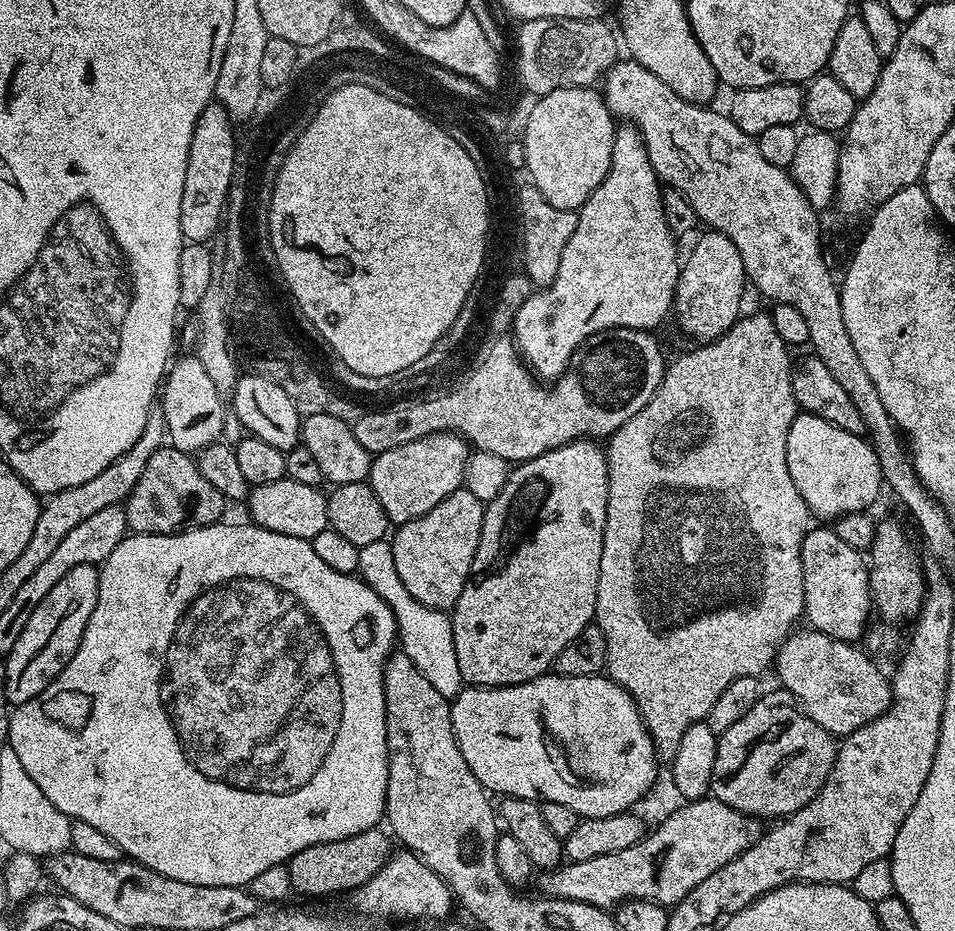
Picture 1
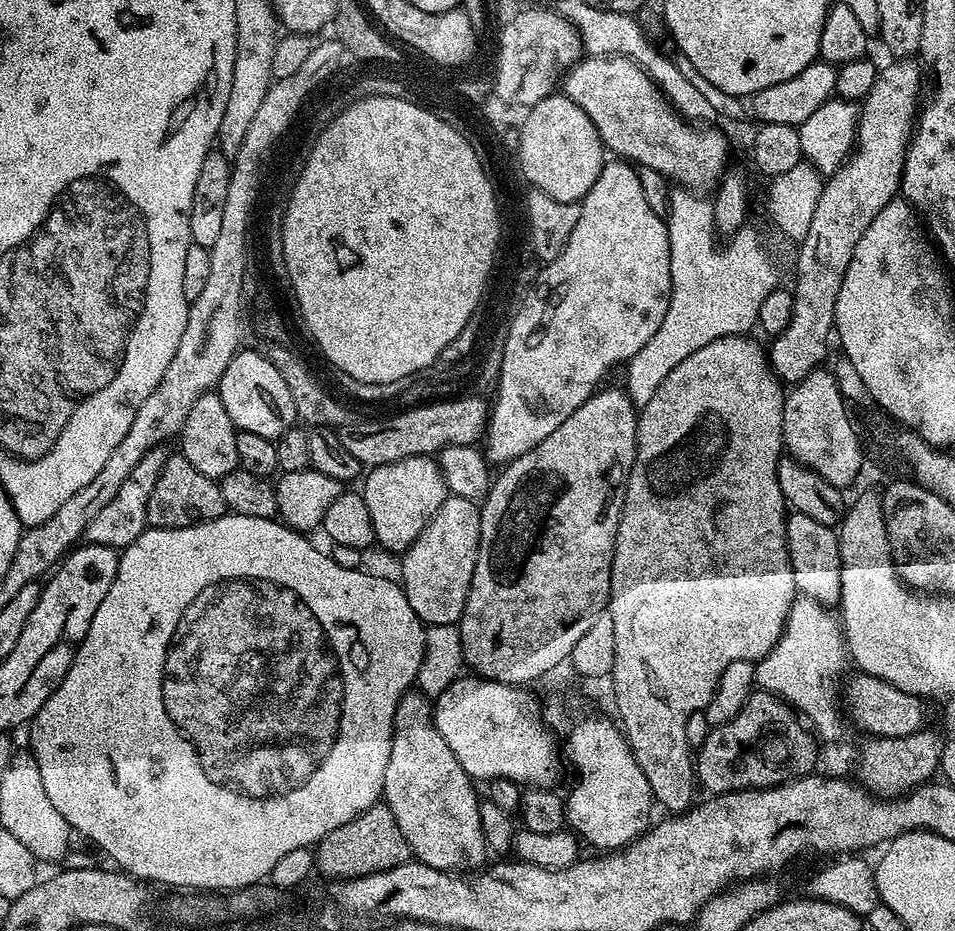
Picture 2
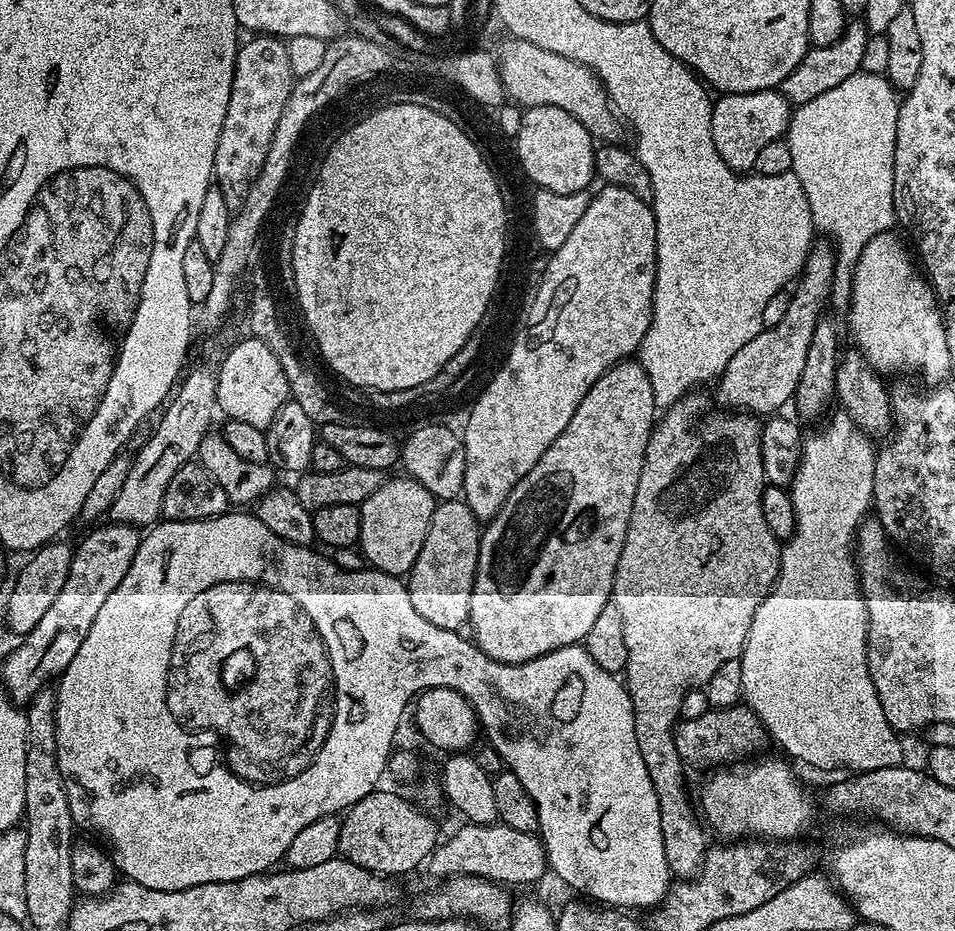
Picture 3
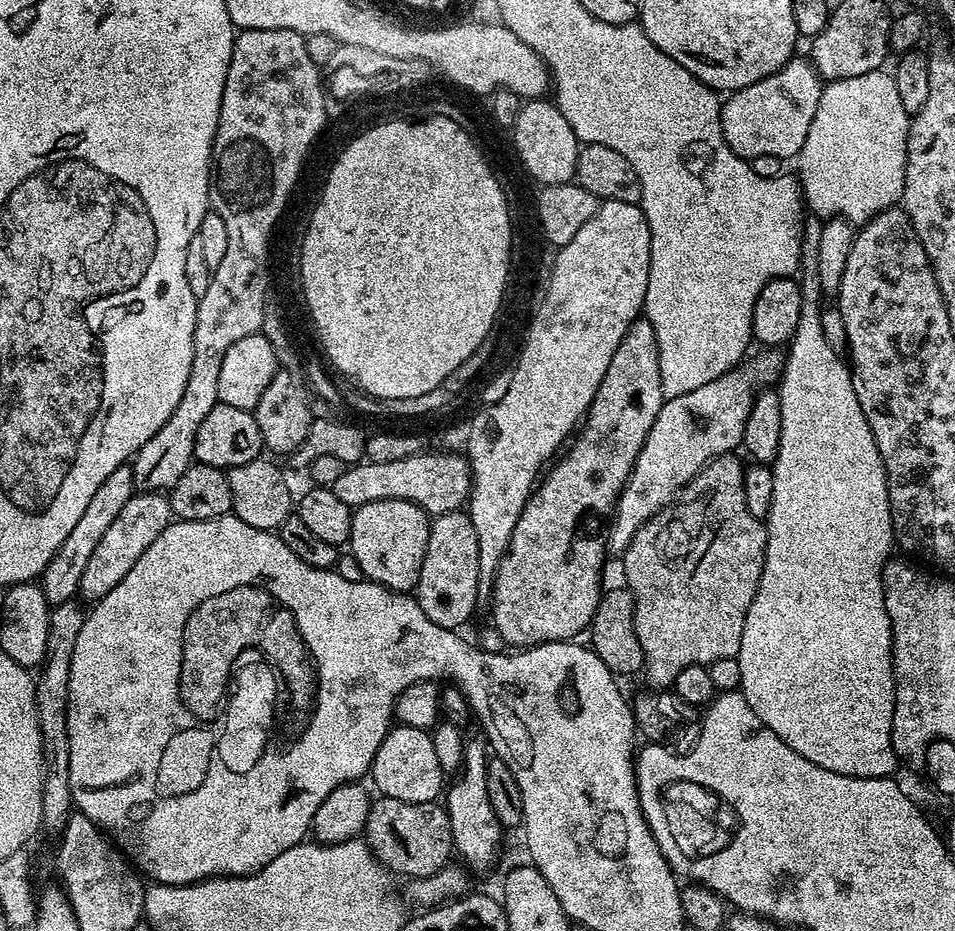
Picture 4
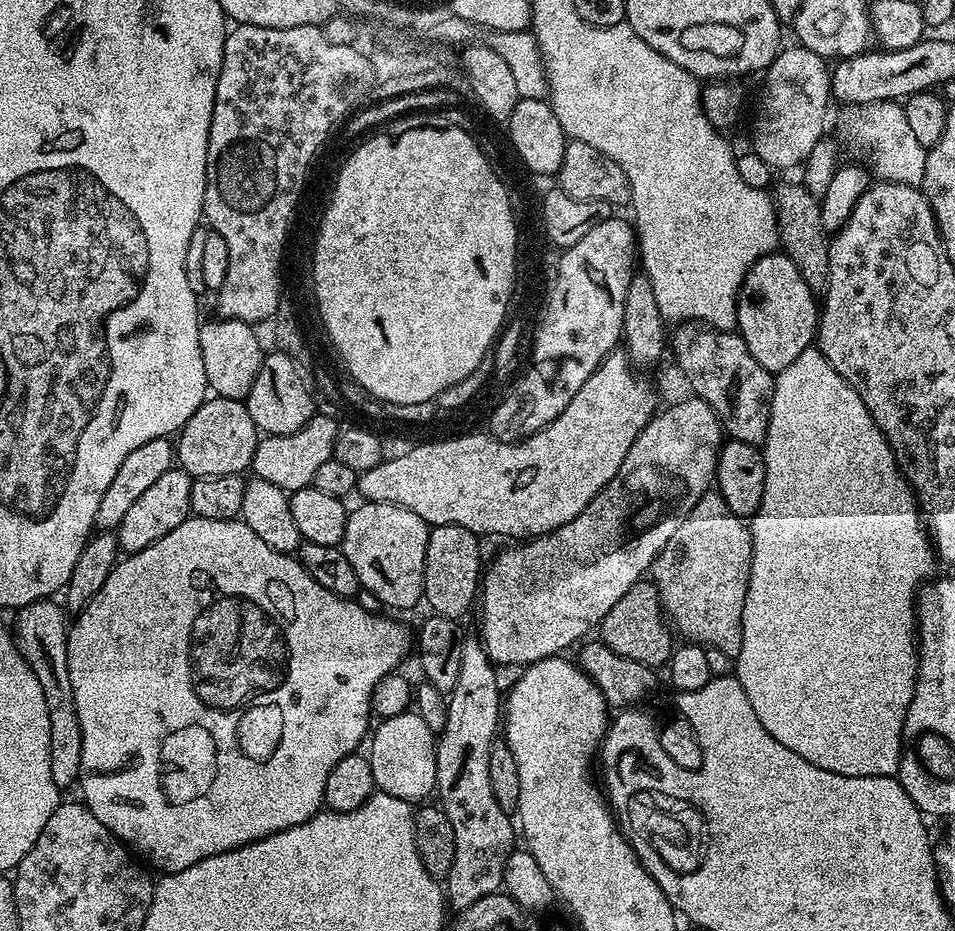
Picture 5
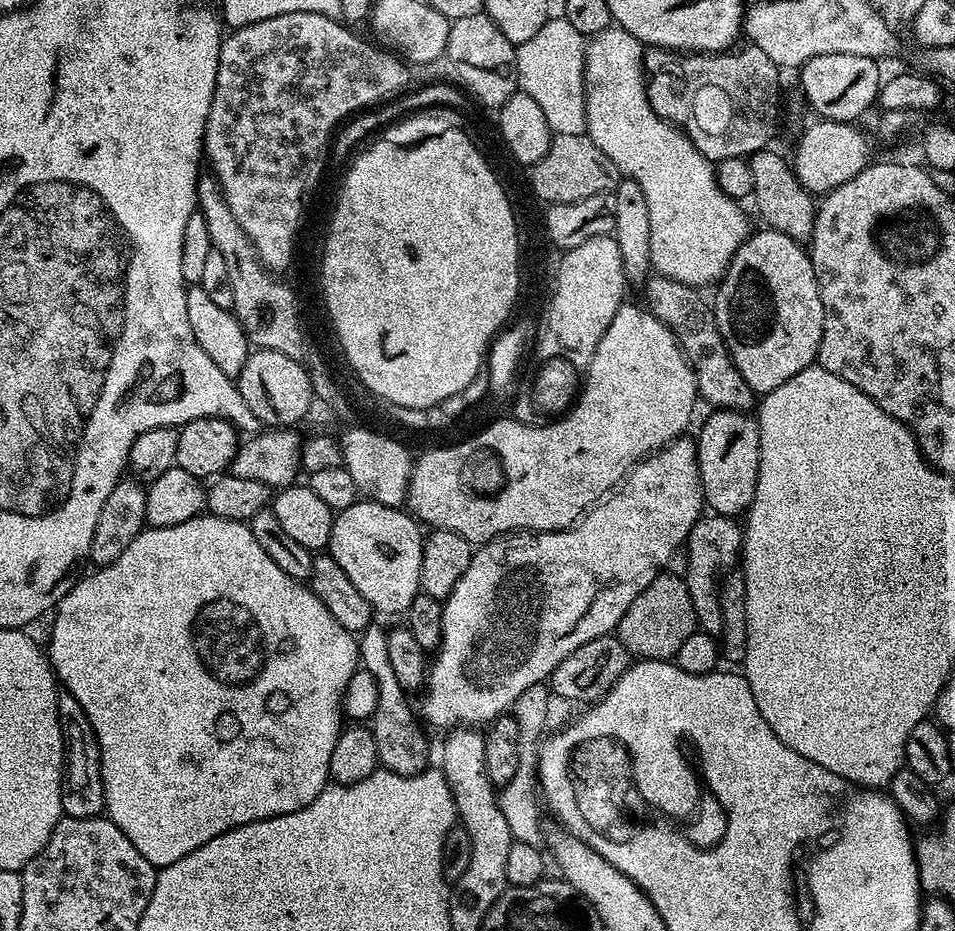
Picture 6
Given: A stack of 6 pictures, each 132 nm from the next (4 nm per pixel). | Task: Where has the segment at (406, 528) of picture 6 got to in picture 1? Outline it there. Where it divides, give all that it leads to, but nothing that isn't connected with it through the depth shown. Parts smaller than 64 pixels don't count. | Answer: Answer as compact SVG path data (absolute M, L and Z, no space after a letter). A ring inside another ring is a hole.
M455 432L426 434L426 438L414 438L414 442L406 442L406 446L375 453L366 482L372 487L374 494L378 494L378 502L382 502L382 510L386 510L389 525L399 526L426 514L426 510L434 510L438 502L462 487L469 455L468 441Z

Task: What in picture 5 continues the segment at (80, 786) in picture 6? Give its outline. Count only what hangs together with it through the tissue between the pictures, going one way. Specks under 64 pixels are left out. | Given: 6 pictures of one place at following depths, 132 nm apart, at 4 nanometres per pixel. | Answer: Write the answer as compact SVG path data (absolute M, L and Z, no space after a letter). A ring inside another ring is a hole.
M53 599L28 603L16 613L12 625L16 649L41 683L45 695L46 710L50 719L50 772L56 785L67 788L77 781L82 754L82 726L78 726L77 707L68 666L68 621L63 607Z

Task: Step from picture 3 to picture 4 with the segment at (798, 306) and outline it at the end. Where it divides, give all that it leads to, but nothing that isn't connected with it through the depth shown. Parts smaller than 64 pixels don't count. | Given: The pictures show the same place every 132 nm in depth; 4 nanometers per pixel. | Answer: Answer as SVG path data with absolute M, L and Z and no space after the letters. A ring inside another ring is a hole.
M760 350L756 357L745 359L730 369L726 374L714 378L714 382L706 382L706 386L698 386L698 390L690 390L690 394L682 394L678 398L665 400L662 410L658 410L658 418L654 418L654 426L650 426L650 434L646 434L646 442L642 442L642 450L632 467L630 478L616 500L616 510L606 532L606 544L616 554L623 553L634 534L649 518L657 516L666 504L671 504L676 493L699 474L711 460L719 456L735 453L743 445L746 418L750 414L756 393L775 385L784 370L785 353L780 350Z

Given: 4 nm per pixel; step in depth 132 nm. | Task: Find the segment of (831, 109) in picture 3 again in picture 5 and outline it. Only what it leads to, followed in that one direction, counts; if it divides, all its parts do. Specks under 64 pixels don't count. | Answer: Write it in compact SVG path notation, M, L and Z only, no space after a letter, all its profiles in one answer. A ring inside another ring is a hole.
M897 101L860 104L844 110L842 120L853 130L853 140L862 148L876 152L874 166L881 181L921 187L925 178L927 149L921 146L907 124L903 105Z

